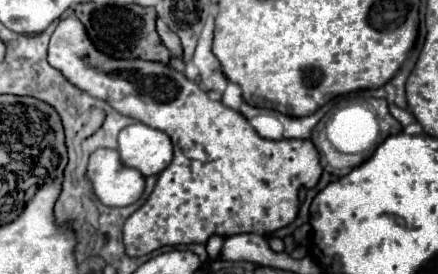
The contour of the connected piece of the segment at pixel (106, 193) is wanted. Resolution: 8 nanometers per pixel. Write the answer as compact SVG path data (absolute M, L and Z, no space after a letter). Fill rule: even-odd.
M100 148L90 156L88 180L100 202L112 206L134 204L146 186L144 176L138 170L124 166L118 150L108 148Z

